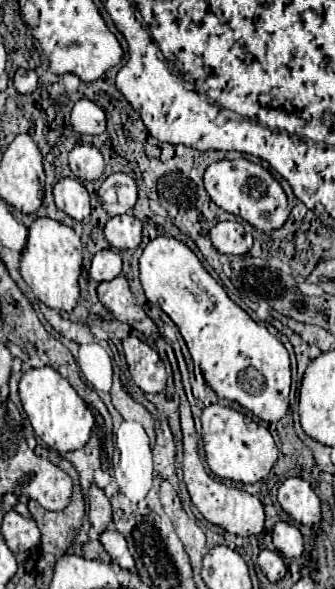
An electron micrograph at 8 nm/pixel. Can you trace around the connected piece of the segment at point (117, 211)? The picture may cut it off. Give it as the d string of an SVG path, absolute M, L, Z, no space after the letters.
M110 174L108 178L104 178L104 182L98 188L98 198L102 208L110 214L110 216L120 216L126 214L134 208L136 198L138 198L138 190L136 190L136 182L132 176L128 174Z

